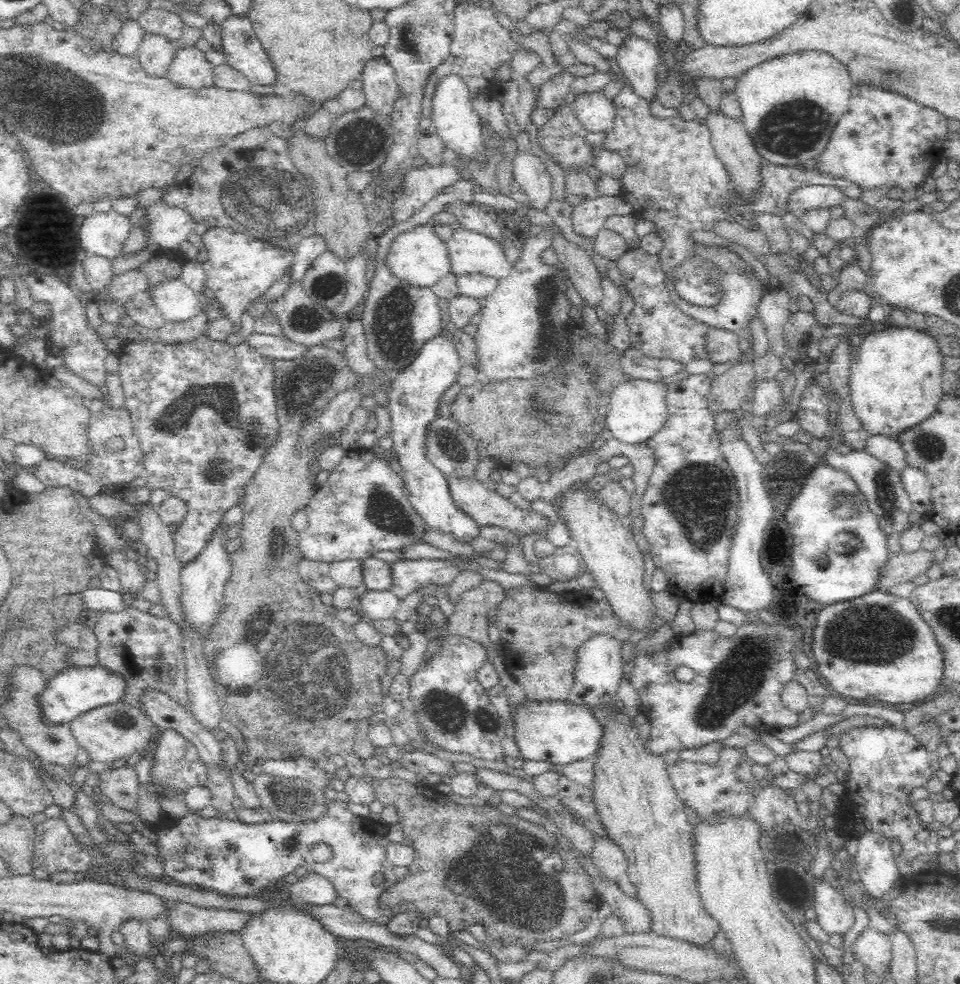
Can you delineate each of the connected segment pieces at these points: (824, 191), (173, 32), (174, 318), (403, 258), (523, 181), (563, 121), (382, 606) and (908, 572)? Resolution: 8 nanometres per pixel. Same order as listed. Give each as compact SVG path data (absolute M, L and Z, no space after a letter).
M819 185L802 186L788 194L786 207L788 212L802 219L810 212L840 206L841 197L842 193L834 188Z
M148 9L132 20L146 36L160 36L170 44L176 44L182 36L185 24L177 14L168 10Z
M182 279L160 284L153 290L153 300L166 323L187 322L204 310L197 294Z
M431 224L421 226L420 228L410 230L392 240L388 254L384 258L384 264L389 270L389 274L398 280L404 280L408 287L432 289L439 284L439 280L448 274L451 274L451 266L445 249L444 241L438 238L438 233Z
M520 150L513 160L517 188L530 197L536 210L544 210L552 200L552 178L546 162L532 150Z
M568 106L558 107L548 122L538 130L537 141L544 150L552 152L563 166L594 164L593 149L586 145L586 132L571 117Z
M363 591L359 597L357 611L359 615L371 622L393 618L401 600L384 591Z
M924 549L914 553L890 554L886 564L886 572L880 580L880 591L885 591L896 584L906 584L914 581L916 577L924 575L927 570L936 563L932 551Z

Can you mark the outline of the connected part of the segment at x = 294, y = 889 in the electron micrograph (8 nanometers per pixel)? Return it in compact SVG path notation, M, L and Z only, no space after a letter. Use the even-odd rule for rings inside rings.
M312 873L296 883L289 884L282 891L297 901L317 905L332 904L337 897L329 880Z

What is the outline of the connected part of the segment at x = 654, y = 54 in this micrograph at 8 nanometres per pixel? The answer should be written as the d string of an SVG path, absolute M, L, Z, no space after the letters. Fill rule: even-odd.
M628 31L613 57L617 70L628 77L634 91L652 100L656 99L657 70L661 67L661 60L658 47Z

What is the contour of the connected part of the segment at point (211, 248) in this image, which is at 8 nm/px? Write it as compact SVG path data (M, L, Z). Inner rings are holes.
M212 228L202 236L202 254L196 260L203 263L205 283L208 290L216 297L223 307L224 316L236 324L236 332L241 330L242 314L247 306L256 302L278 280L282 280L295 259L295 249L284 248L282 245L270 246L270 243L258 240L242 232L230 228Z

